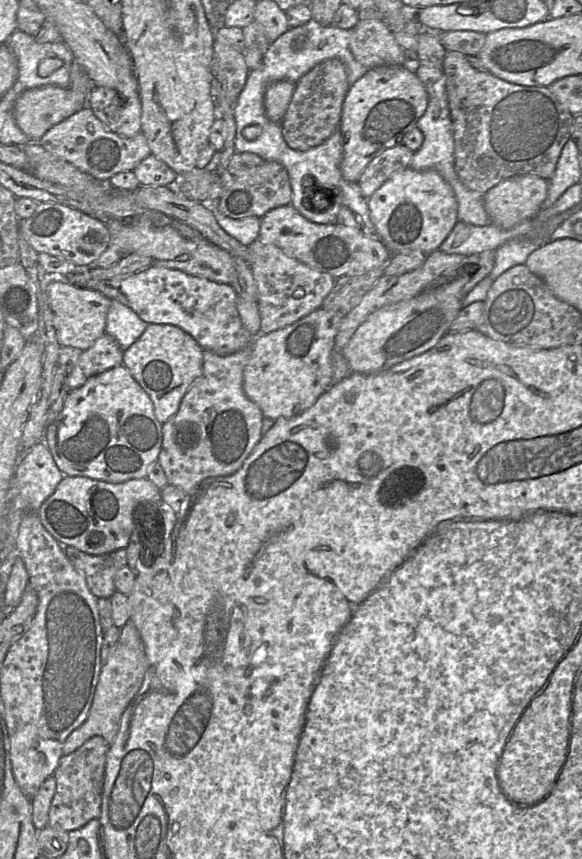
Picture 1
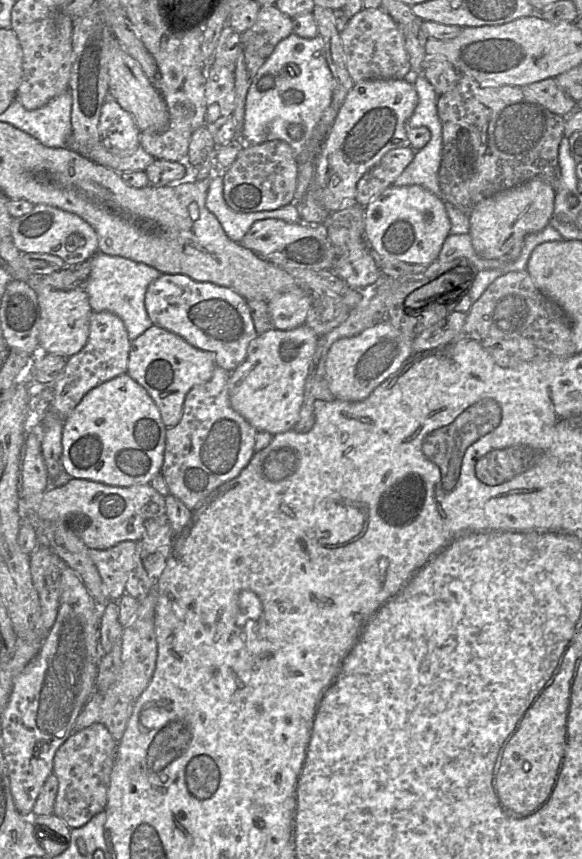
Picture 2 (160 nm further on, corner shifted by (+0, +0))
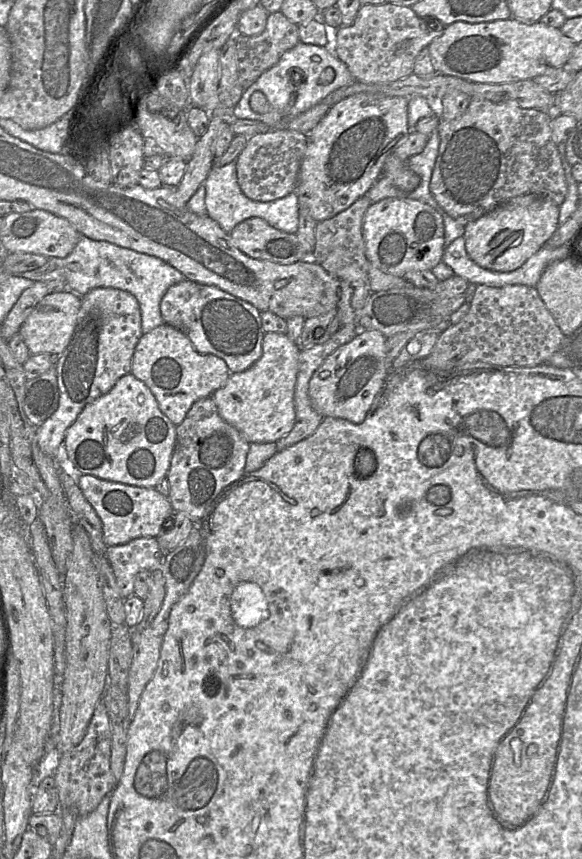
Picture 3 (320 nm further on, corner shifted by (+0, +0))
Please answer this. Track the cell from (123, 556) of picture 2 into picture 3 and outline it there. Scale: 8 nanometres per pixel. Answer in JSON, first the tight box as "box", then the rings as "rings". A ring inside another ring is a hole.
{"box":[105,537,167,598],"rings":[[[154,537],[135,538],[125,544],[107,547],[105,557],[112,567],[121,595],[124,598],[134,595],[137,573],[161,569],[167,552]]]}

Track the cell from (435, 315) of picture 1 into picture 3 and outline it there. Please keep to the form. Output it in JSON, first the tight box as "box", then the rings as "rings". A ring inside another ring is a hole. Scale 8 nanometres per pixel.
{"box":[309,330,387,424],"rings":[[[359,330],[350,342],[324,359],[309,381],[309,397],[318,413],[354,424],[364,421],[387,377],[386,339],[377,330]]]}

